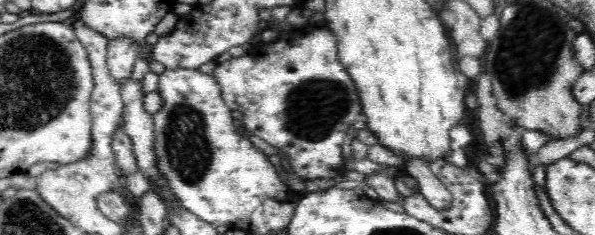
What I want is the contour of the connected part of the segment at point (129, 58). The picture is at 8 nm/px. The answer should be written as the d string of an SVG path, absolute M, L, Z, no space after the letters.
M125 36L109 42L106 57L108 68L120 88L123 88L122 82L131 77L134 64L138 60L139 50L140 46Z

